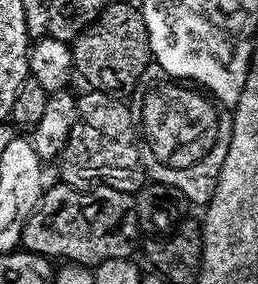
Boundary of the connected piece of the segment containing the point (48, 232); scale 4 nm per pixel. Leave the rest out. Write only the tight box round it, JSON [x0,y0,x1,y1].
[21,181,140,267]

